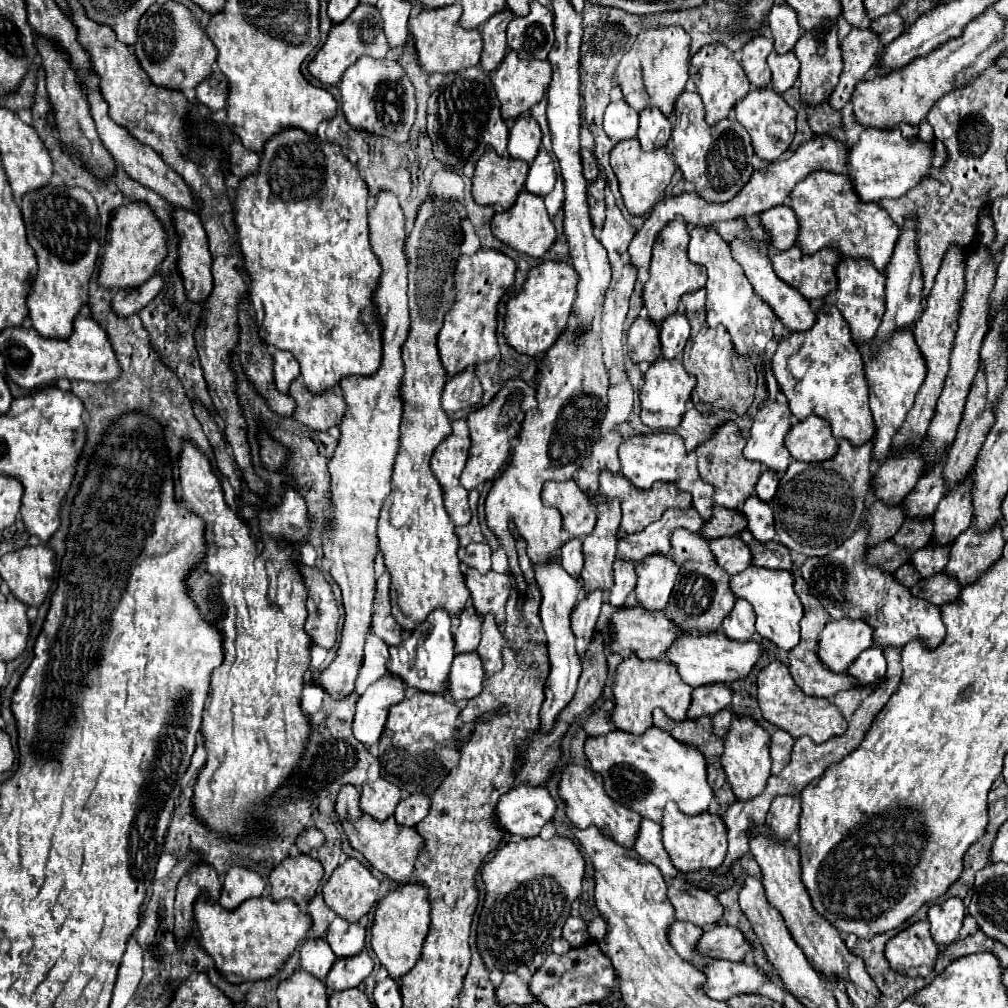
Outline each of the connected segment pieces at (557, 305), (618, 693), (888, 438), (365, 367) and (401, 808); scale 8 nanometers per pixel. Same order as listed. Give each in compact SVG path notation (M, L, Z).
M543 260L541 264L531 268L527 284L517 296L507 302L503 330L507 342L521 354L541 358L567 328L567 320L573 312L573 302L577 298L577 282L579 278L575 274L575 268L567 262Z
M627 654L617 666L617 678L613 688L615 710L611 720L617 724L619 730L633 734L643 734L647 728L653 726L655 708L667 710L667 716L673 720L685 720L691 704L691 692L693 688L687 686L683 678L679 678L679 672L667 660L639 660L635 658L635 654Z
M903 330L891 338L889 344L881 346L877 354L871 354L871 344L861 346L865 360L865 376L869 384L869 402L875 418L875 446L873 460L881 466L893 450L893 438L899 434L899 426L903 426L907 412L915 404L915 394L923 386L923 378L927 376L927 368L923 362L923 354L919 354L919 346L911 334L911 330Z
M291 128L285 130L277 136L273 136L263 154L261 154L261 166L257 174L251 174L247 178L243 178L241 186L237 188L237 200L235 200L235 208L237 208L237 228L239 228L239 248L245 260L245 270L251 278L251 304L255 308L255 320L259 326L259 334L261 338L269 344L275 346L279 350L287 350L295 356L295 360L301 366L301 376L303 382L307 386L307 390L311 390L311 394L323 394L323 390L333 390L339 388L339 382L345 376L373 376L379 370L381 358L383 358L383 324L377 322L377 314L375 314L375 304L373 304L373 294L375 294L375 284L379 282L379 260L375 256L375 252L371 250L371 242L369 242L369 224L367 224L367 186L363 182L363 178L359 176L355 164L341 152L341 148L337 144L329 144L329 142L321 142L319 136L311 136L303 130Z
M411 794L397 804L395 820L403 826L417 826L429 814L429 808L431 808L431 798L429 796Z

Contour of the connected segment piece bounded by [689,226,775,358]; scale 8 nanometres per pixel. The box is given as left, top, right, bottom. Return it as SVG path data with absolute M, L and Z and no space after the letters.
M695 226L691 230L689 242L689 260L707 268L707 312L711 322L723 324L731 334L733 346L739 356L751 356L753 350L765 350L773 340L773 320L775 312L763 302L755 292L749 280L743 274L743 268L733 260L727 242L711 228Z

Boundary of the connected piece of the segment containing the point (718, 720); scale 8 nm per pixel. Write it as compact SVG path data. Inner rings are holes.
M725 708L725 710L721 710L719 714L715 714L715 716L713 716L713 732L715 732L717 736L725 738L725 736L729 734L729 726L731 726L733 718L735 718L735 714L733 714L731 708Z

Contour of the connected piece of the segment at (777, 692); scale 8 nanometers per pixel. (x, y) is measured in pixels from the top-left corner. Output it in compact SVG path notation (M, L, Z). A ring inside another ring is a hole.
M773 660L757 674L757 686L759 686L757 698L759 698L759 708L763 712L763 718L779 726L781 730L789 732L793 738L811 736L811 740L819 744L825 742L829 736L843 734L847 730L847 720L843 718L843 714L839 714L839 708L827 698L803 694L803 690L795 686L795 680L791 678L787 666L781 664L779 660Z

